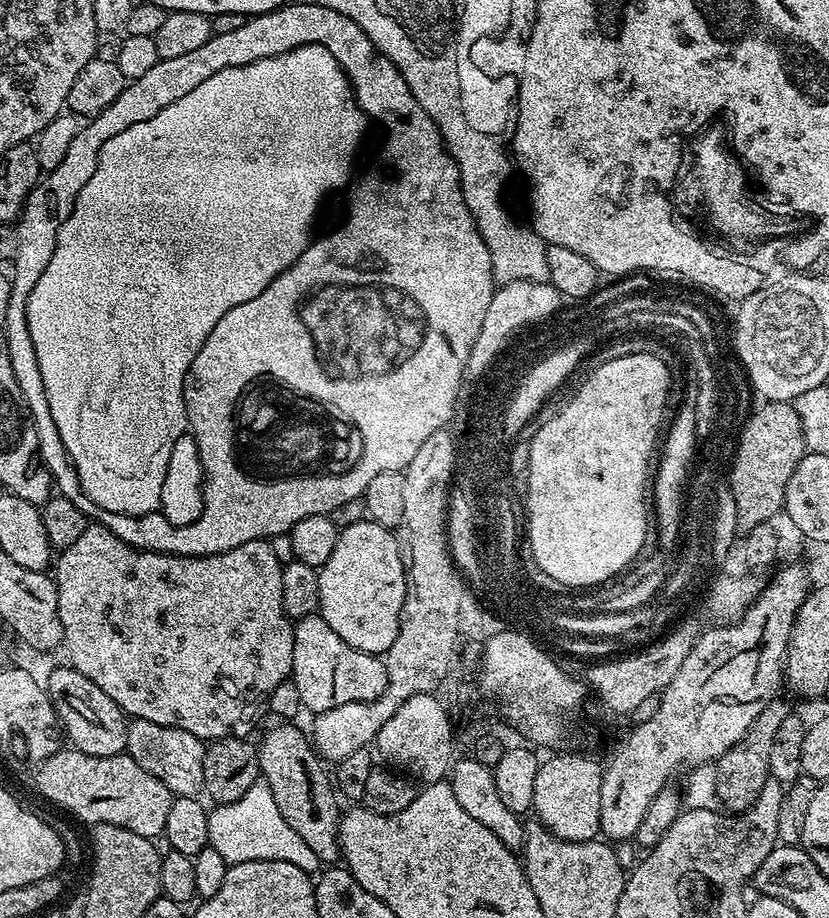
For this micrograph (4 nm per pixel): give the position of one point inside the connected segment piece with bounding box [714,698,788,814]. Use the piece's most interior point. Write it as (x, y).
(743, 769)

